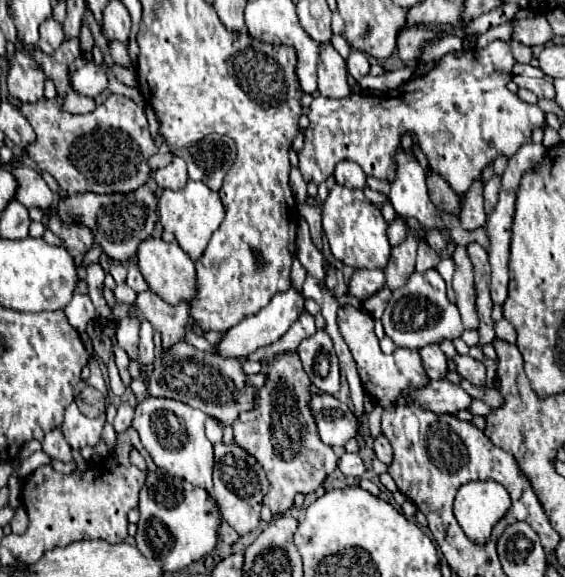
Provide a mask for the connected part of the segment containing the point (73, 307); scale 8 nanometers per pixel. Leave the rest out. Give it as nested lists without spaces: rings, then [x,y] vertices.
[[[73,295],[73,299],[69,301],[69,305],[63,309],[67,321],[75,327],[75,331],[79,333],[85,333],[85,327],[89,321],[93,321],[93,317],[97,315],[95,313],[95,307],[89,299],[89,295]]]

